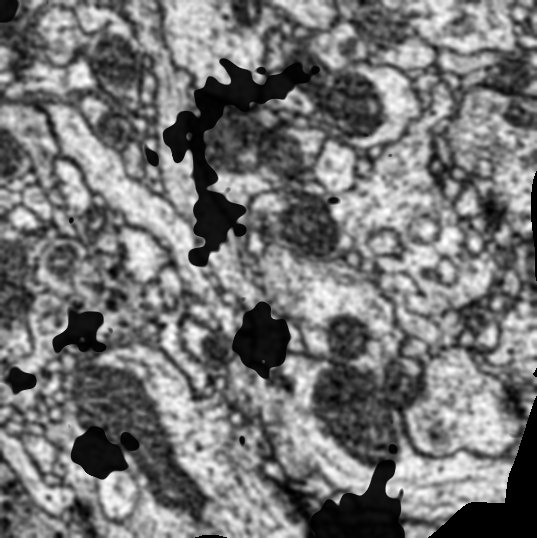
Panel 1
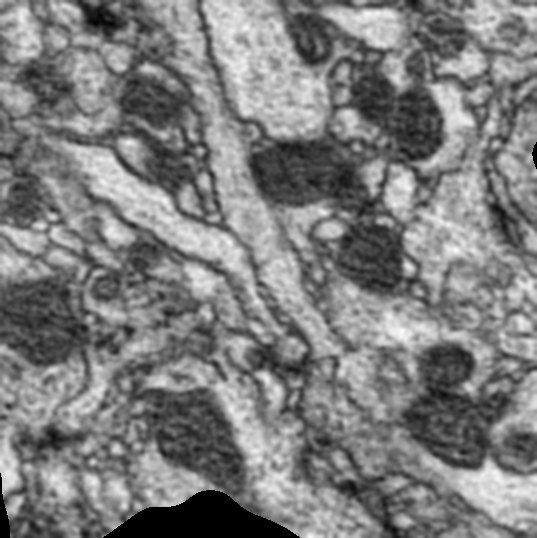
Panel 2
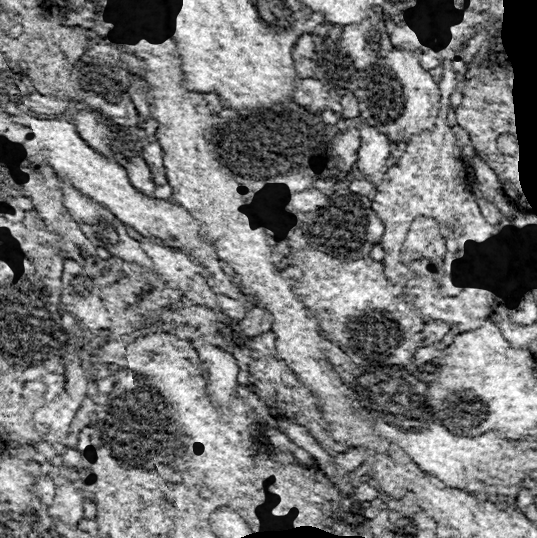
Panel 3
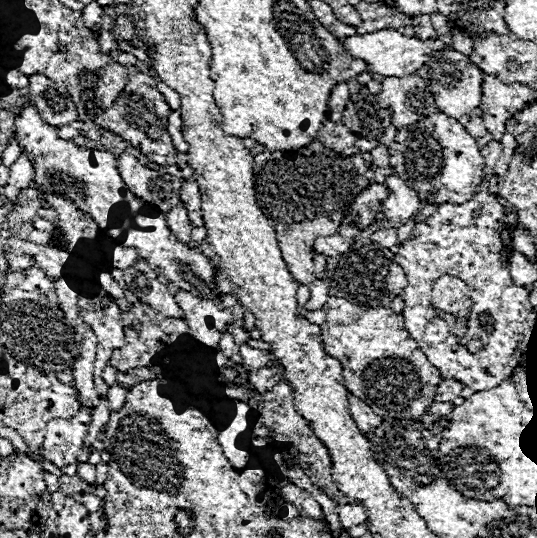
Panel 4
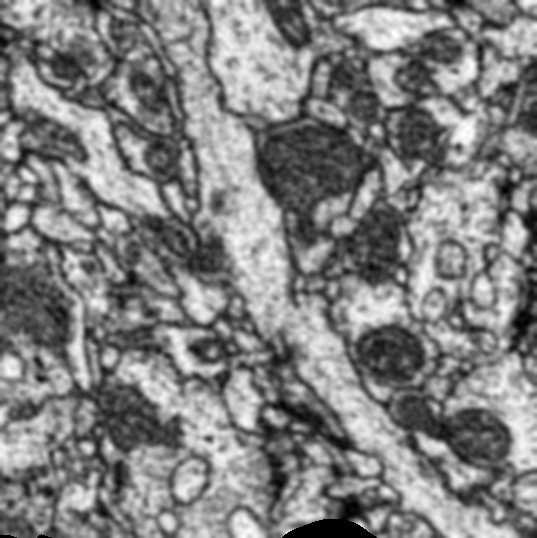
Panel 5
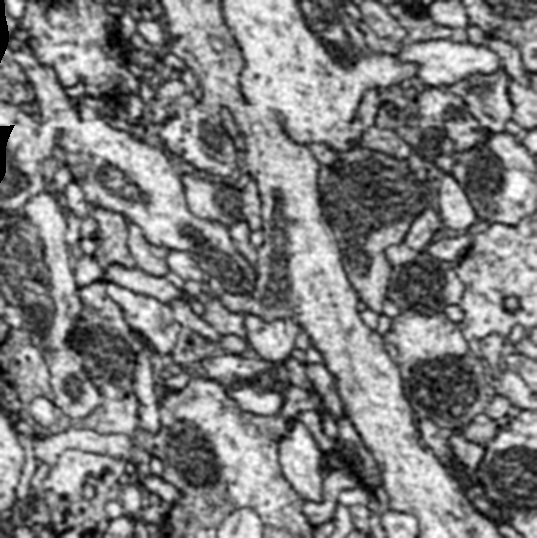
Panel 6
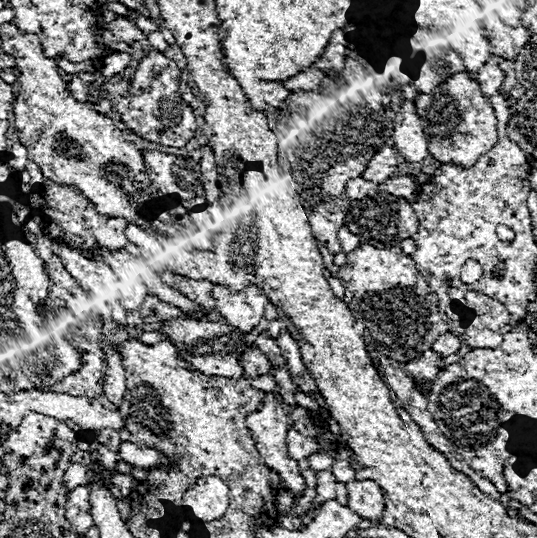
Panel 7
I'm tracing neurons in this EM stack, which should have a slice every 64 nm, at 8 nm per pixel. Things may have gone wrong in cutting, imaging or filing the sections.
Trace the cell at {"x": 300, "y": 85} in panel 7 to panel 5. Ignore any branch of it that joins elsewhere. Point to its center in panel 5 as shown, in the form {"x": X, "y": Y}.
{"x": 321, "y": 110}

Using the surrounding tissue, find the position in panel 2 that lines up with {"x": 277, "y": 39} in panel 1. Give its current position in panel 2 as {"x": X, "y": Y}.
{"x": 347, "y": 71}

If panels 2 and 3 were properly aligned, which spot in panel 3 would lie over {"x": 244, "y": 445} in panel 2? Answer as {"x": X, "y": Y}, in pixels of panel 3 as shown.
{"x": 194, "y": 423}

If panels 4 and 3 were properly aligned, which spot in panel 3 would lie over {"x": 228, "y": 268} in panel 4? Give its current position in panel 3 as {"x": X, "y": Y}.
{"x": 198, "y": 224}

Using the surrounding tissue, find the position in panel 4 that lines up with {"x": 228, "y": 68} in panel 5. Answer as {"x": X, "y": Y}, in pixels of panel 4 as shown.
{"x": 231, "y": 92}

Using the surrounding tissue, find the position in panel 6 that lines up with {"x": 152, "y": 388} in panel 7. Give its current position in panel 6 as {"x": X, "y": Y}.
{"x": 186, "y": 424}

